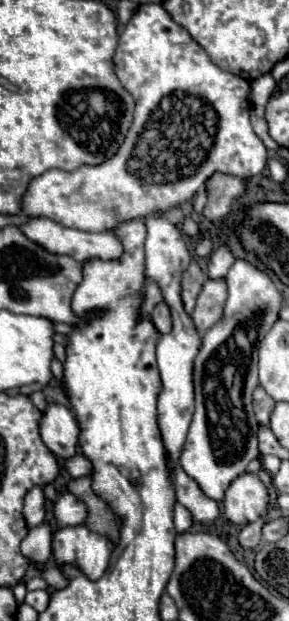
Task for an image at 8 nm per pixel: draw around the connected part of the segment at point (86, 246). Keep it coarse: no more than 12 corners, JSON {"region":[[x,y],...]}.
{"region":[[50,218],[20,226],[50,254],[78,262],[112,260],[122,246],[112,232],[66,228]]}

